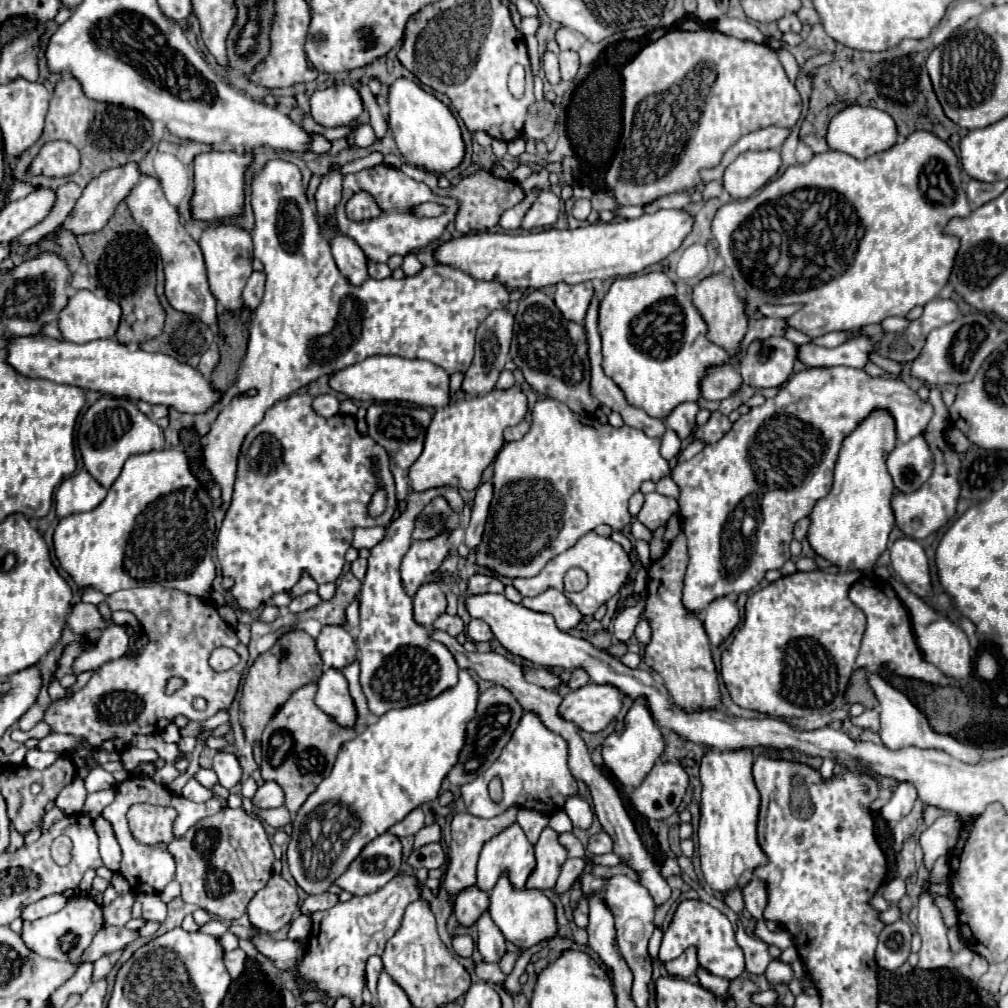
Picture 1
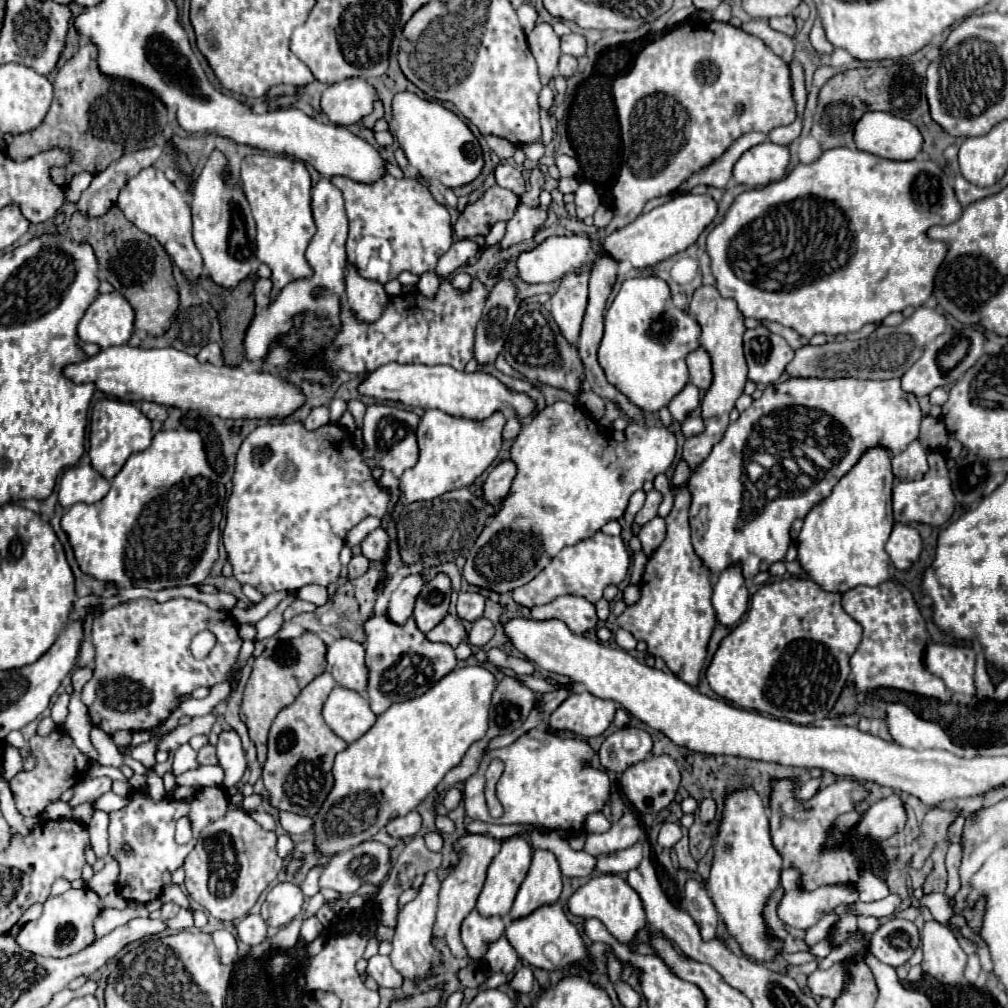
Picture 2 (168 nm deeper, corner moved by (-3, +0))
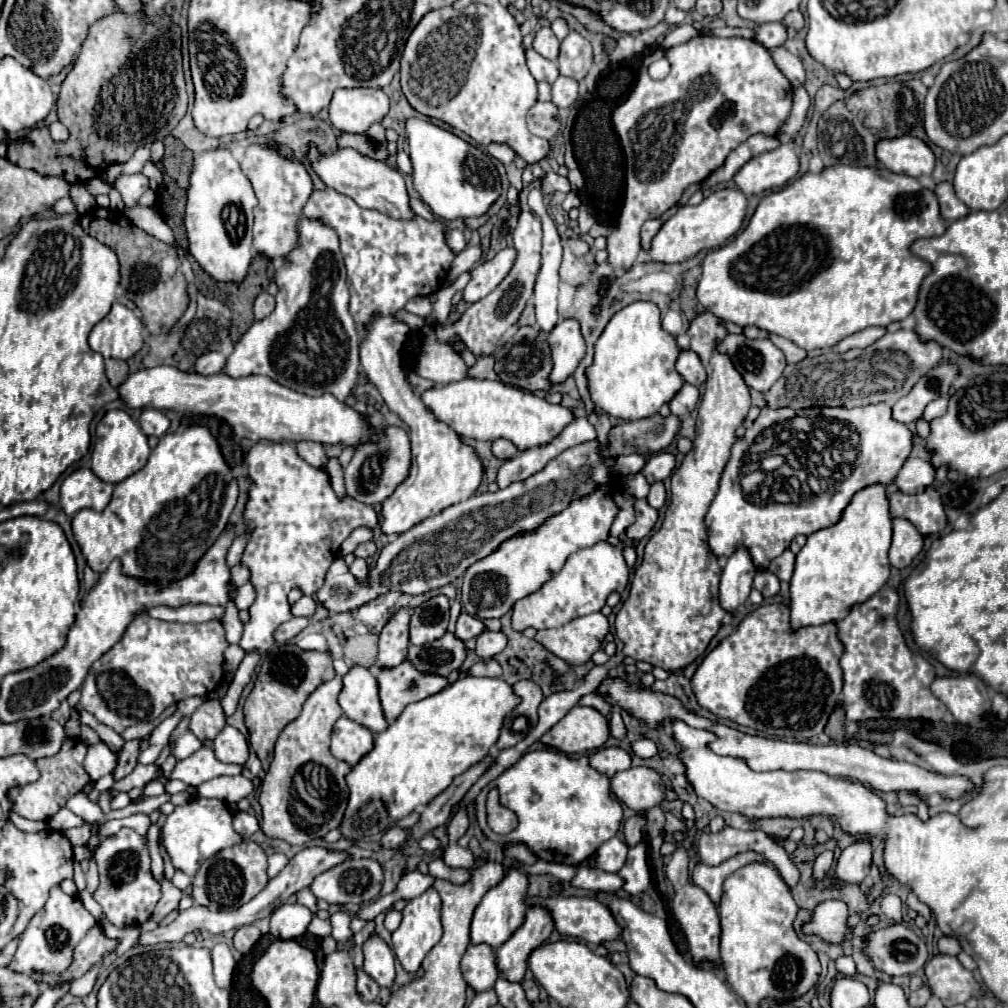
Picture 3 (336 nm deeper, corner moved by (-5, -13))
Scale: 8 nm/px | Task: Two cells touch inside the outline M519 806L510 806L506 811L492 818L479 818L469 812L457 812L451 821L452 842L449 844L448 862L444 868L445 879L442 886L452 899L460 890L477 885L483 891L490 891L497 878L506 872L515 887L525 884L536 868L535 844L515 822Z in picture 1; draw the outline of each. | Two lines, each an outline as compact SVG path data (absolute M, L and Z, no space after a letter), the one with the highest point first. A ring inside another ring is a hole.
M510 806L506 811L493 816L492 818L479 818L473 816L469 812L457 812L451 821L452 842L449 844L448 862L444 868L445 879L442 886L446 889L452 899L458 895L460 890L468 888L468 886L476 885L477 881L477 865L480 857L480 851L492 836L499 834L505 827L510 826L519 813L519 806Z
M513 822L510 826L501 830L499 834L489 838L485 842L477 865L477 881L476 885L483 891L490 891L496 885L497 878L506 872L515 887L525 887L530 878L530 874L536 868L535 844L532 844L526 833L520 827L518 822Z

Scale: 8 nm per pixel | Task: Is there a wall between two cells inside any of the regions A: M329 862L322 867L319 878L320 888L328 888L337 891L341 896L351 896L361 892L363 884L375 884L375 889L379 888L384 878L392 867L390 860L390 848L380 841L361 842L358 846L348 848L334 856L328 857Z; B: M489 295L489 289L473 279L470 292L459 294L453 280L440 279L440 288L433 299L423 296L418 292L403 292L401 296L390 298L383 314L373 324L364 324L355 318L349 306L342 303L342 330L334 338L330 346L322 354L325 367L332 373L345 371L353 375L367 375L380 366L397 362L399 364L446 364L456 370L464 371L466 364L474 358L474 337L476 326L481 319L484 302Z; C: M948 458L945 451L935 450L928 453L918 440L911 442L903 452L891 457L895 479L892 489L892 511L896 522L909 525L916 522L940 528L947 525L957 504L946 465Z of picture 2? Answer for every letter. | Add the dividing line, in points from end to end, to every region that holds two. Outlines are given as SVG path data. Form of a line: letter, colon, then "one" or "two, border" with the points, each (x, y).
A: one
B: one
C: two, border (928, 453), (928, 470), (921, 477), (912, 480), (895, 481)

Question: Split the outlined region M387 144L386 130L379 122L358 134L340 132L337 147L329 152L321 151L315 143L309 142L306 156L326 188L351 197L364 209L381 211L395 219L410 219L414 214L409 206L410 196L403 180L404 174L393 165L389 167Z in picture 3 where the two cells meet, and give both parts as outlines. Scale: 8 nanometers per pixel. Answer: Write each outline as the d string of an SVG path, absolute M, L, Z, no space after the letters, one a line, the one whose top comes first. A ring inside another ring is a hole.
M375 123L367 131L352 134L340 132L337 147L351 147L362 155L379 161L389 161L386 130L381 123Z
M312 142L307 145L306 156L307 161L311 163L311 168L325 183L326 188L335 189L351 197L359 207L381 211L395 219L414 217L413 210L409 206L410 196L407 194L403 180L404 174L401 174L393 165L389 167L389 161L383 162L369 158L351 147L336 147L329 152L324 152Z

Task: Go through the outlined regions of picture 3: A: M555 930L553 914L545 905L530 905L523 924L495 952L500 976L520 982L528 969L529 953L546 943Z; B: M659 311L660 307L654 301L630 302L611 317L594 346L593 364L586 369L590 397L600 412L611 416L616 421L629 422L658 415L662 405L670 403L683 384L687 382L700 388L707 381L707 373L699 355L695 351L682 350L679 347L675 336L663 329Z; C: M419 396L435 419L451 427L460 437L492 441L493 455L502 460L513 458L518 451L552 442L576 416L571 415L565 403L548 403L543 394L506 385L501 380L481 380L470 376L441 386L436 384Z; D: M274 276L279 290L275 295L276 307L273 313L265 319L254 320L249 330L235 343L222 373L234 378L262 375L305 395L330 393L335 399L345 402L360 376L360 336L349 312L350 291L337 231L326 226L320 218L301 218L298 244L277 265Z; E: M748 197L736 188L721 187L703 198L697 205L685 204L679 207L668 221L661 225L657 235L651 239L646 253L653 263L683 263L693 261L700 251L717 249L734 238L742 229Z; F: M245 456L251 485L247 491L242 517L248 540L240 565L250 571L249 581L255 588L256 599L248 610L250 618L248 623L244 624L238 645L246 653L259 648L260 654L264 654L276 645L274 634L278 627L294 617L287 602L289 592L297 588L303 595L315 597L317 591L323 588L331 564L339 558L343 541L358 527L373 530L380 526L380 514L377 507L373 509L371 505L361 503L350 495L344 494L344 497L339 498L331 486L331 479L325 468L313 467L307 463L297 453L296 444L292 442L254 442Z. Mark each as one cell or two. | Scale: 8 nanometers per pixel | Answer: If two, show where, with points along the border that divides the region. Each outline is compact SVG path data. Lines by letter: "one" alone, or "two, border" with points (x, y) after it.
A: one
B: two, border (681, 349), (677, 355), (675, 367), (685, 382)
C: two, border (492, 442), (500, 437), (507, 438), (518, 450)
D: one
E: one
F: one

